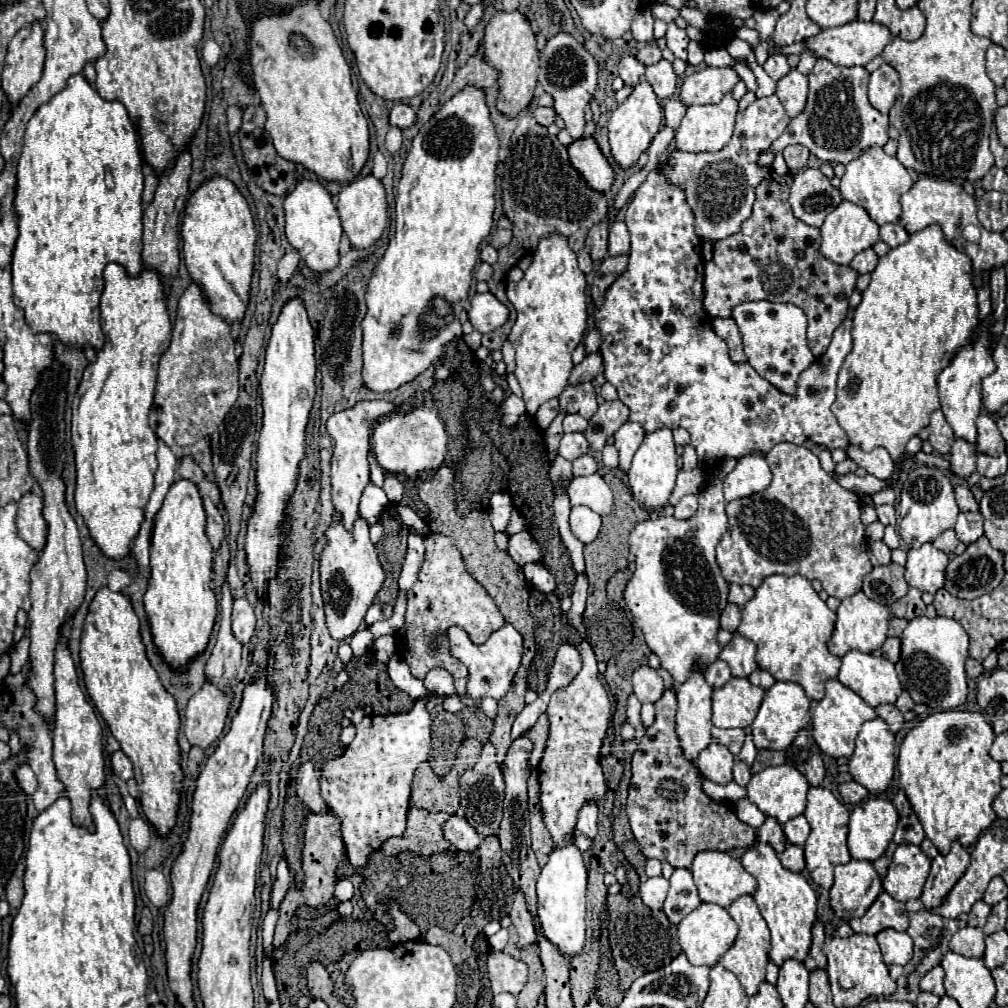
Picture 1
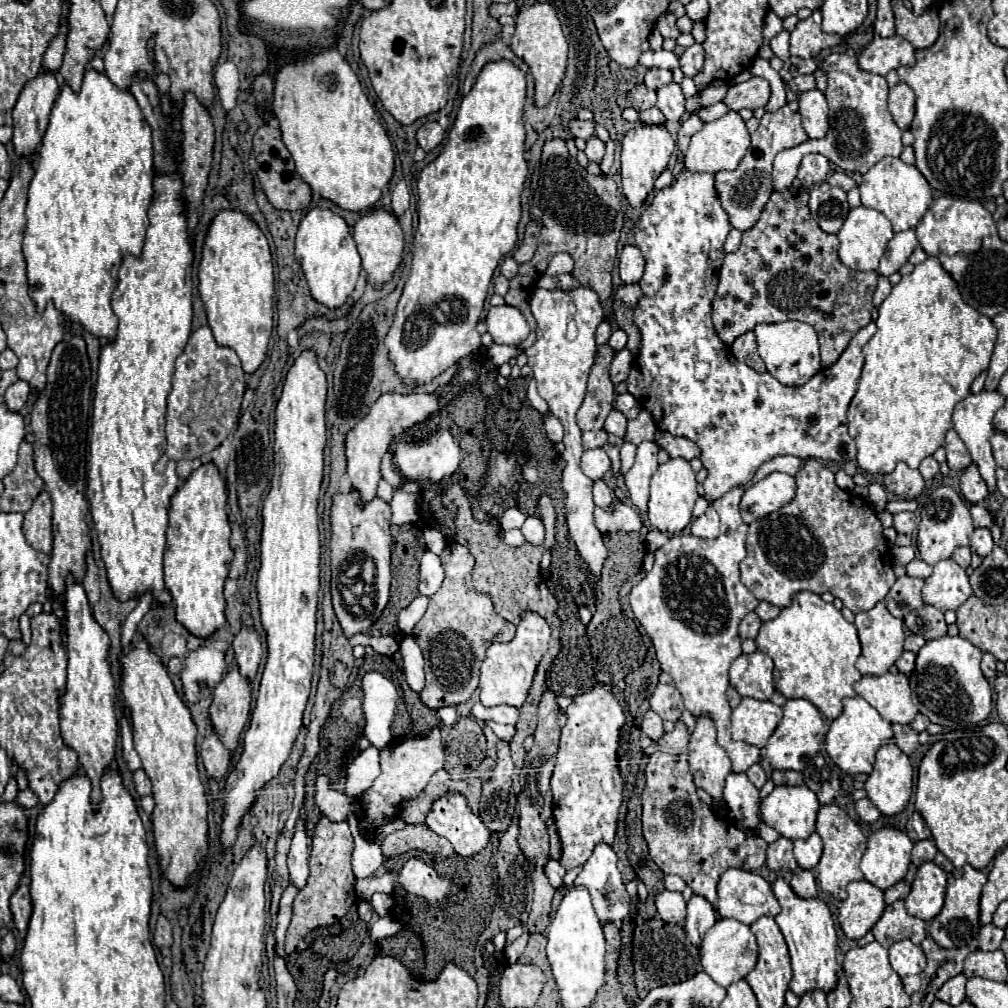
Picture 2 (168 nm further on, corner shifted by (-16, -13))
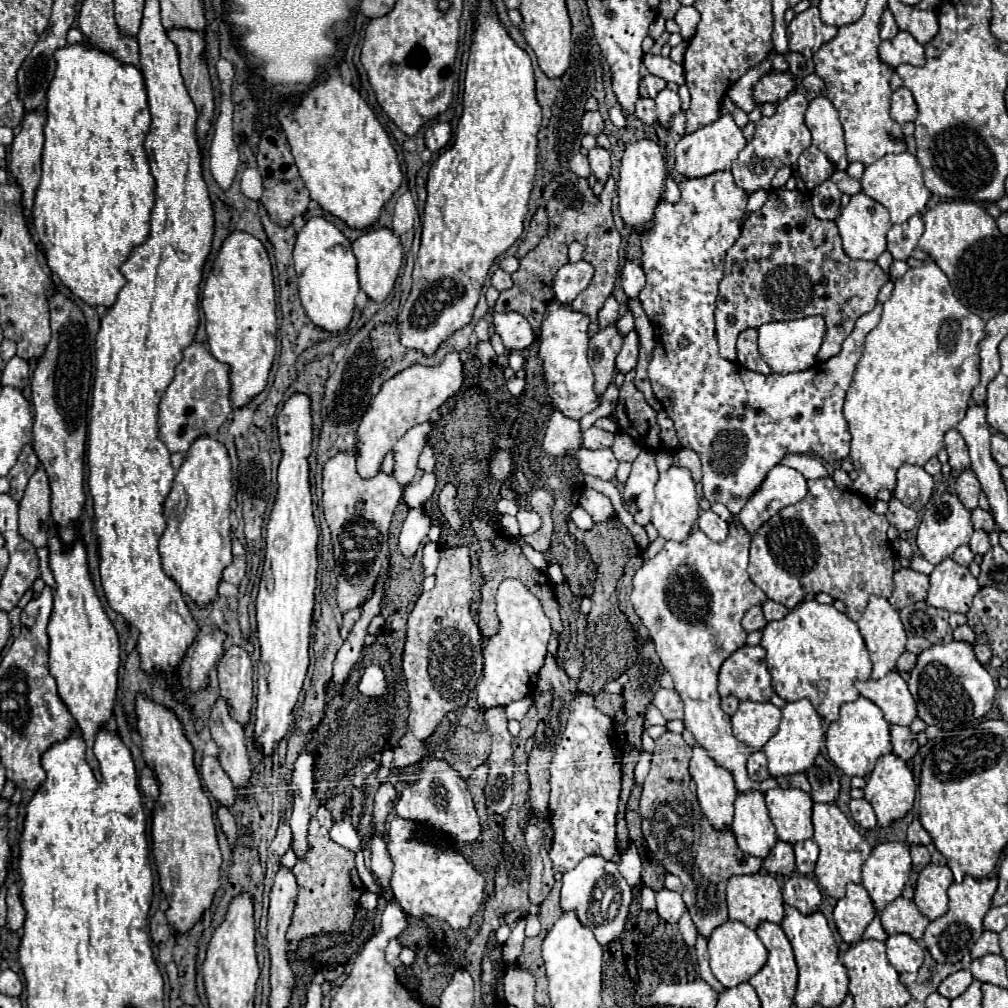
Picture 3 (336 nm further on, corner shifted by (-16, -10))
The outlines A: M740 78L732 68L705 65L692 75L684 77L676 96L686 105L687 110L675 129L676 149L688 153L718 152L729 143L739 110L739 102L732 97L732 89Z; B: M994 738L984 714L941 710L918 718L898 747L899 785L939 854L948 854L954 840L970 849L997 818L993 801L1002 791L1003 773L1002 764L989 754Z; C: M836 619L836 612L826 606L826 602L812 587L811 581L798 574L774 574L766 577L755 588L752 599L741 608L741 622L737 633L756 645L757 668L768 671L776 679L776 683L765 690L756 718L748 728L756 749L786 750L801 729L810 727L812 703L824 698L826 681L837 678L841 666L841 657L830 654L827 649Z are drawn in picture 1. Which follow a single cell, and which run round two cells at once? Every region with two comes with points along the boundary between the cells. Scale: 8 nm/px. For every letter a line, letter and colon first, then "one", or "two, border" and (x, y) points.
A: two, border (731, 92), (728, 91), (718, 102), (705, 105), (691, 105), (687, 108)
B: one
C: two, border (776, 681), (792, 680), (797, 682), (812, 702)

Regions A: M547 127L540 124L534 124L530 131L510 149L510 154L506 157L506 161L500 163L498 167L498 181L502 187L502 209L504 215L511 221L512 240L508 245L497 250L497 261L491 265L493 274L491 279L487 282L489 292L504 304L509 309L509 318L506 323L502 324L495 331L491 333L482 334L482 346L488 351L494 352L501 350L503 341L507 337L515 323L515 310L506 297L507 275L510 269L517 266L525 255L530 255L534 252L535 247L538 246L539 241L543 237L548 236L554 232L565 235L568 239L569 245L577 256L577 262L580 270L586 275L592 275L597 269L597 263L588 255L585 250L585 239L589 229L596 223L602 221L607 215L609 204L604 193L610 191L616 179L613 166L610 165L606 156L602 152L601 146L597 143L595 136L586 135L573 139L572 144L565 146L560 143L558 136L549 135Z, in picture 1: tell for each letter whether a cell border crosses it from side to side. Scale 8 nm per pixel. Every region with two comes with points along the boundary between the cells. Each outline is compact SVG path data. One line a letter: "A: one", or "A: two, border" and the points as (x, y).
A: two, border (567, 146), (568, 163), (588, 187), (603, 193)

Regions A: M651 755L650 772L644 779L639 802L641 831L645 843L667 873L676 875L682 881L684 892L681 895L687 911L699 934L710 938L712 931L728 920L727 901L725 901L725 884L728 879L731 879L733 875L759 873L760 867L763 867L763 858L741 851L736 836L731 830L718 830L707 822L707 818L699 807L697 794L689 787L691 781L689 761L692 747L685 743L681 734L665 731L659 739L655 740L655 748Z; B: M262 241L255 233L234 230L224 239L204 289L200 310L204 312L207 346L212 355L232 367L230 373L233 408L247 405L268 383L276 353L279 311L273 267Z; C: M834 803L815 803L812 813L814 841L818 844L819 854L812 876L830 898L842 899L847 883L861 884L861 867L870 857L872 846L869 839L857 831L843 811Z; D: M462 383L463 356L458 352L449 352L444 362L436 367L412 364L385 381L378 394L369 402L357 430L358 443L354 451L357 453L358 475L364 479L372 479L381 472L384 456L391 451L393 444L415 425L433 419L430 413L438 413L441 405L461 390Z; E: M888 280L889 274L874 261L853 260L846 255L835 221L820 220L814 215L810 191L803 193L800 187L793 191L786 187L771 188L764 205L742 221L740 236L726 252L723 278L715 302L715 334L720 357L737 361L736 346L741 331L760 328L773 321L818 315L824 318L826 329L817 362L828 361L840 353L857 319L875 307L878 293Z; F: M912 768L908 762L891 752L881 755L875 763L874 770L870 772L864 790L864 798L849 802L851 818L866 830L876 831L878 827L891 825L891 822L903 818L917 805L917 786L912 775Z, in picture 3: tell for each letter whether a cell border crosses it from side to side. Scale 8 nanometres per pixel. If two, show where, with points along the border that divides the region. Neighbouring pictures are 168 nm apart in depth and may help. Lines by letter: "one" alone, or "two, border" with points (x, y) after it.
A: one
B: one
C: one
D: one
E: one
F: two, border (862, 798), (873, 808), (878, 826)

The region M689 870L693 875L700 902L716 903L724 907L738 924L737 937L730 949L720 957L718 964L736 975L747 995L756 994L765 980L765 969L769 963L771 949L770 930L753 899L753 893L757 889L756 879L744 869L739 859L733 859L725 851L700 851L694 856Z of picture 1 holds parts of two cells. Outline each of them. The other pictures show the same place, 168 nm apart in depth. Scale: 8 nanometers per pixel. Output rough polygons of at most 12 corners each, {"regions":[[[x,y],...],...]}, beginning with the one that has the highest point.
{"regions":[[[700,851],[689,870],[700,902],[726,910],[756,879],[725,851]],[[753,895],[732,902],[738,924],[718,964],[747,995],[765,980],[771,934]]]}

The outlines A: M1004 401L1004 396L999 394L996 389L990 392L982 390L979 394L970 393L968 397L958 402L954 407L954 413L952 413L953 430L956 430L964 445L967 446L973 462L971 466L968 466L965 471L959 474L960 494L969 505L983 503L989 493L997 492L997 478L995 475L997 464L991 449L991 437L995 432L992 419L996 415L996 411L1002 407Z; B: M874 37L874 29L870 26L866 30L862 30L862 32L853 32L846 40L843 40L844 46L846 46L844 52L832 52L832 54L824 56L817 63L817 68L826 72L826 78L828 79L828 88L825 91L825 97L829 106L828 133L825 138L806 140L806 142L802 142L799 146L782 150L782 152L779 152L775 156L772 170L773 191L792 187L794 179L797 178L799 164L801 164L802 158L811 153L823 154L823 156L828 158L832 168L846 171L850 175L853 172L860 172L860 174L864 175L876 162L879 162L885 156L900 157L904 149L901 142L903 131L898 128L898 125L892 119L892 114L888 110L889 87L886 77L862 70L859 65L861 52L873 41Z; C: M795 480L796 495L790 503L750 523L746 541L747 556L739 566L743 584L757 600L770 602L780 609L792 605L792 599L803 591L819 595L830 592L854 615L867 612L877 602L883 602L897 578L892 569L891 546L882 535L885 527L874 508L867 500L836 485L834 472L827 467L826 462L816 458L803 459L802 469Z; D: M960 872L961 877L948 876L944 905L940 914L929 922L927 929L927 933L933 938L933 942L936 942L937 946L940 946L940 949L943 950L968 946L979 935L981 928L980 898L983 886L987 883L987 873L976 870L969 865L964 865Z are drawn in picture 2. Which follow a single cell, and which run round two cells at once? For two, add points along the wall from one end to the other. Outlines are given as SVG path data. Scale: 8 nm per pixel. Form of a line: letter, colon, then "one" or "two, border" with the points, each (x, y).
A: two, border (973, 462), (981, 477), (989, 492)
B: one
C: one
D: one

